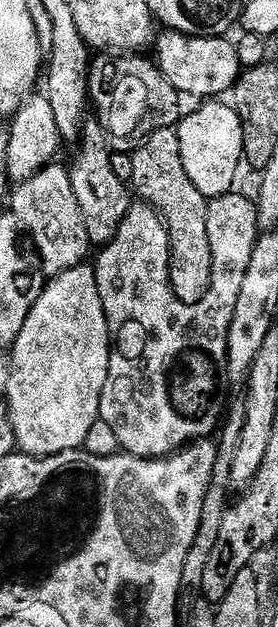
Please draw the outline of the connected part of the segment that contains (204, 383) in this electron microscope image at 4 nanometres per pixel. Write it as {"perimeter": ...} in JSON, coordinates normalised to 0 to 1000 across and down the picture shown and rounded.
{"perimeter":[[[831,306],[791,311],[752,321],[748,381],[763,397],[763,448],[745,451],[719,480],[701,485],[655,480],[651,475],[633,474],[633,464],[619,461],[619,402],[604,391],[604,362],[594,360],[576,340],[554,330],[536,329],[529,322],[514,319],[478,321],[453,351],[439,351],[424,370],[403,378],[403,384],[349,404],[360,407],[349,408],[345,418],[338,416],[338,429],[353,447],[353,466],[367,472],[367,491],[381,498],[388,530],[403,536],[403,566],[396,568],[396,587],[381,600],[381,619],[367,625],[356,671],[396,676],[396,683],[410,683],[410,695],[424,695],[435,713],[464,724],[507,730],[601,727],[665,708],[687,708],[709,702],[734,702],[773,694],[799,668],[809,665],[806,616],[813,617],[809,596],[820,581],[820,525],[835,515],[842,491],[856,485],[856,466],[871,466],[871,447],[885,447],[885,427],[899,427],[899,408],[914,408],[921,400],[921,384],[935,367],[917,321],[896,311],[888,316],[885,311],[856,308]]]}

